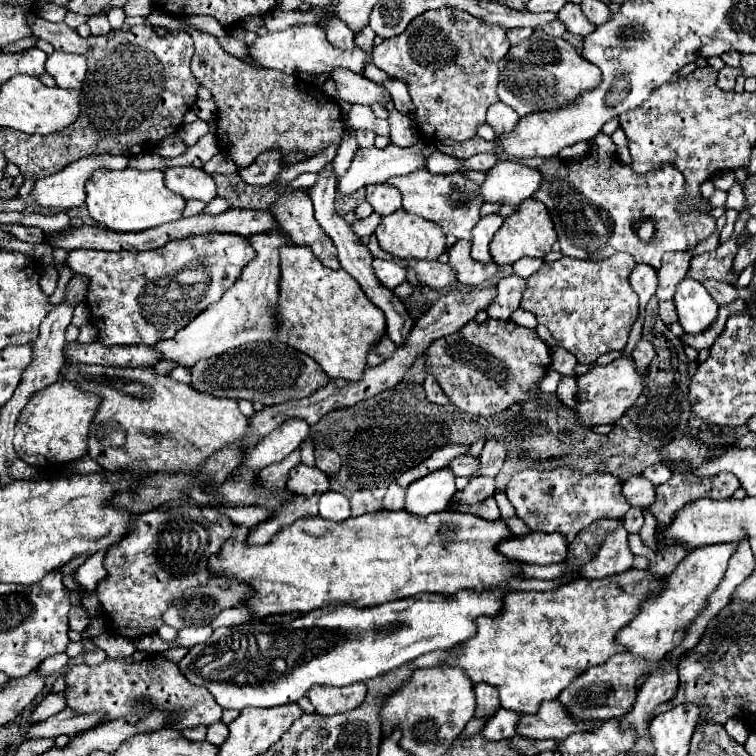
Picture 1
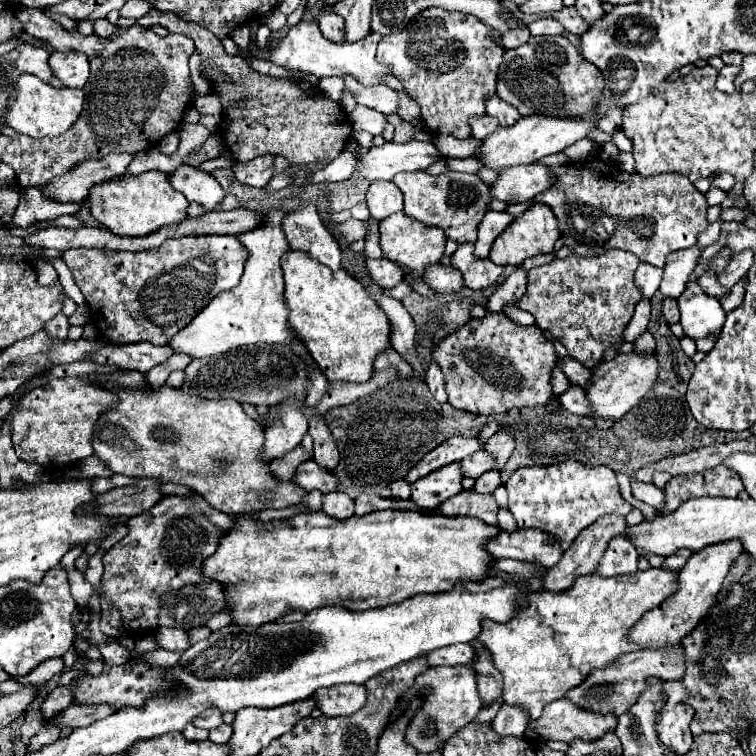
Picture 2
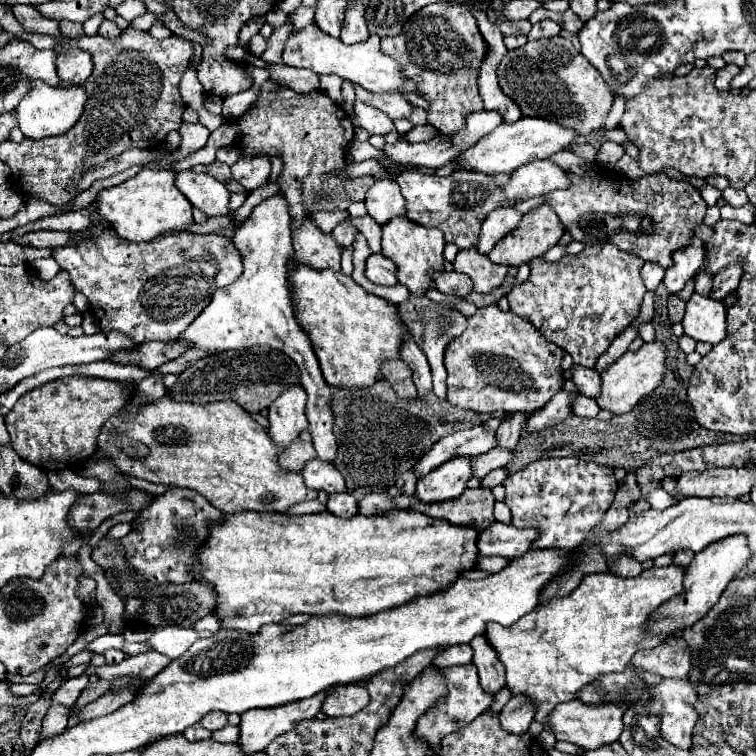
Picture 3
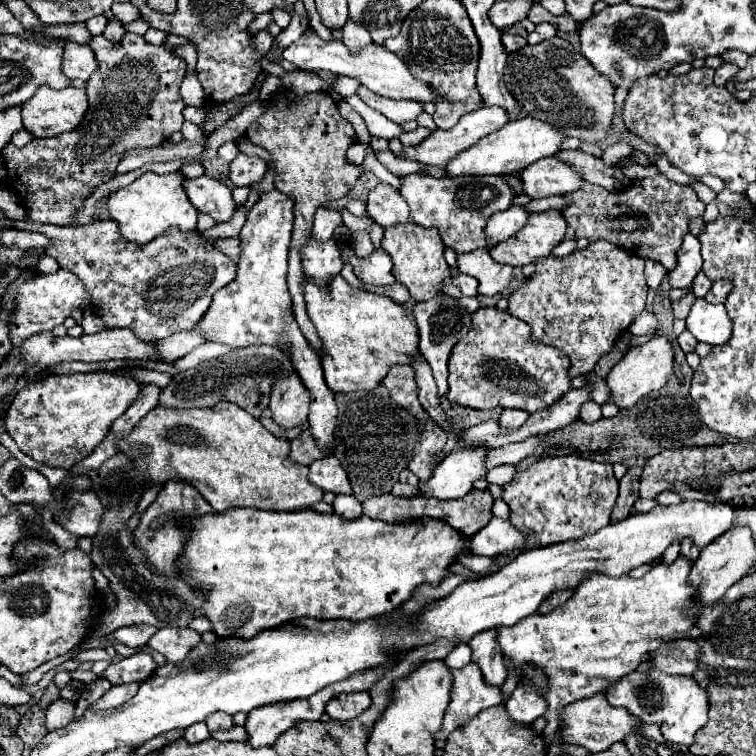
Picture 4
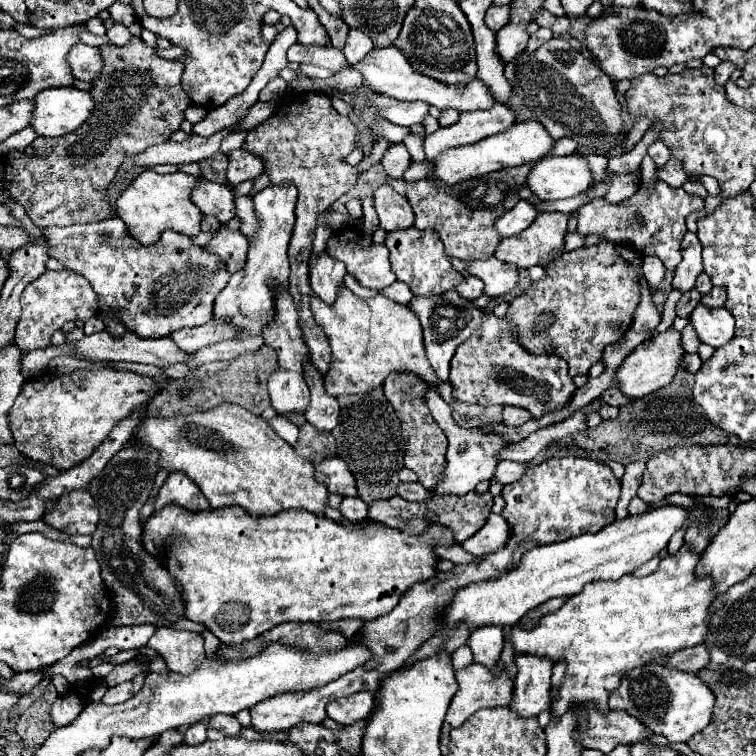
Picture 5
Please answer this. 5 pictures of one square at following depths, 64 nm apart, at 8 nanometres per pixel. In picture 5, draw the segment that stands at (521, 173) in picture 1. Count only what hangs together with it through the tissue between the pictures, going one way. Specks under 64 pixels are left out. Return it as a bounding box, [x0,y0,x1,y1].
[528,156,592,200]

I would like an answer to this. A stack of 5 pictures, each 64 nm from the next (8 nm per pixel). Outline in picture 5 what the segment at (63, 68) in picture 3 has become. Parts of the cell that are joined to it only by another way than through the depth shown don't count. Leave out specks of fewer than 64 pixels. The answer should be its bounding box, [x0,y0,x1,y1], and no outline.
[68,42,104,82]

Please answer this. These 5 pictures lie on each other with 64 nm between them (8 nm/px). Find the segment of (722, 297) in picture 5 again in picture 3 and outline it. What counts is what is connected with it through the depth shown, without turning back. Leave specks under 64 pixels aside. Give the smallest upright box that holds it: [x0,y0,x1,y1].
[710,262,744,300]

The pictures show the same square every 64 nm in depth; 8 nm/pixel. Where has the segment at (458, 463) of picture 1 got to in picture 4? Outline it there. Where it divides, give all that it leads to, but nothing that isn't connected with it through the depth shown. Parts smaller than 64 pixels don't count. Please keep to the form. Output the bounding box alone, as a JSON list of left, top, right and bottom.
[486,436,540,472]

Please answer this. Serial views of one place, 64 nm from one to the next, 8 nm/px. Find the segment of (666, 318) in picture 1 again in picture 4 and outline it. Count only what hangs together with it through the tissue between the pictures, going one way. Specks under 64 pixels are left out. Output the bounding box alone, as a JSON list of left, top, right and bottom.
[672,294,696,318]

